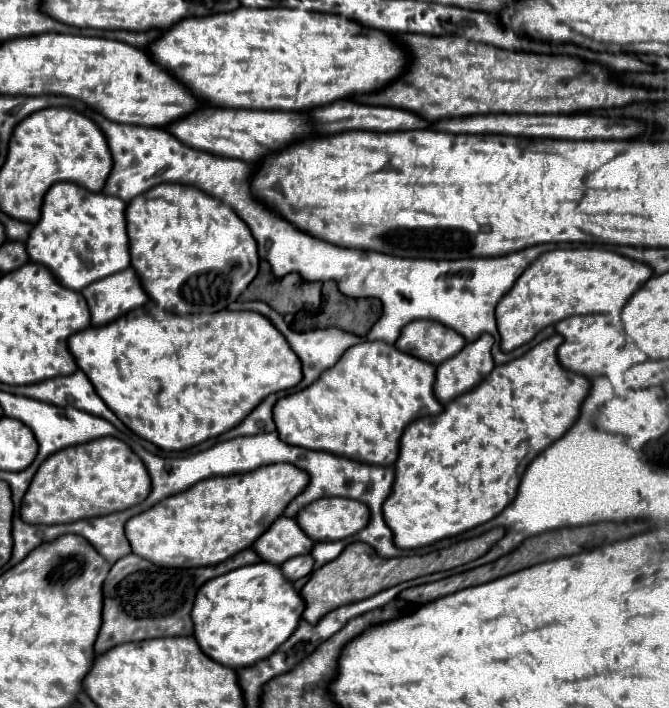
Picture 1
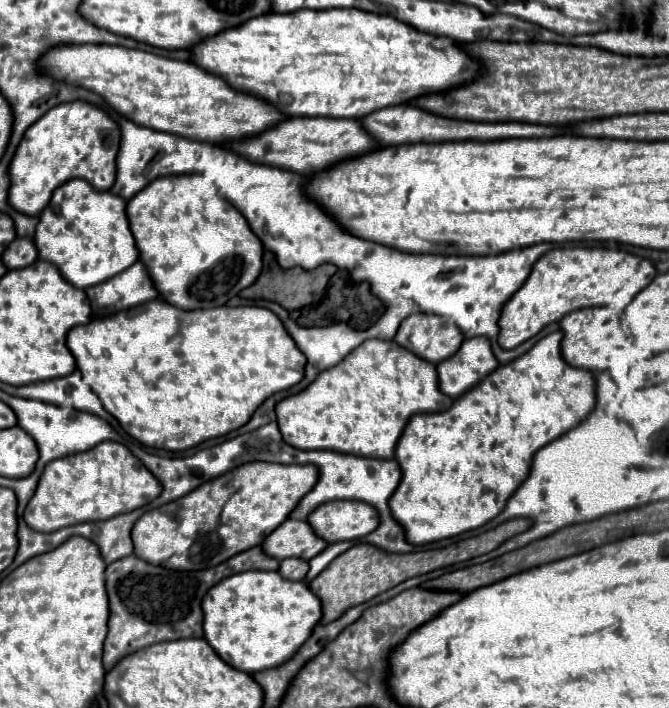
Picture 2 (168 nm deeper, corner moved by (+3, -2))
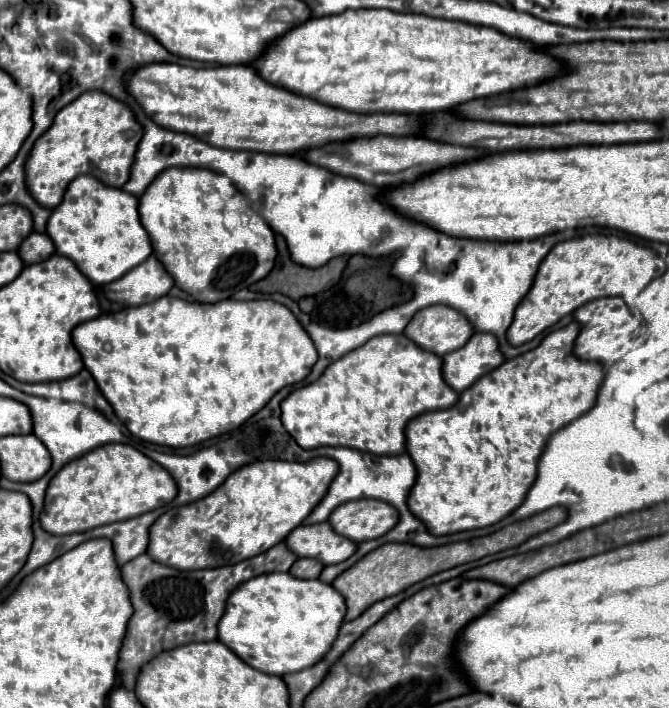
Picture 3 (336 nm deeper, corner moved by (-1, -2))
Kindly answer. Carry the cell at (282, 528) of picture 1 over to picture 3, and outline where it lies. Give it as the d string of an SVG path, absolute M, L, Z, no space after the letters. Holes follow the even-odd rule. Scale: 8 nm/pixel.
M329 523L301 525L285 541L295 555L321 559L323 565L343 563L357 551L357 543L335 533Z

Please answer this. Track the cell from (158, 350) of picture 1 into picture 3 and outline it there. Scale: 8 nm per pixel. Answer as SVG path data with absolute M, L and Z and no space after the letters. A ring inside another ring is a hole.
M161 297L157 301L139 305L139 307L129 307L123 309L119 313L107 313L107 315L99 315L97 319L91 319L87 323L81 323L79 327L75 327L73 331L73 345L75 349L81 353L85 369L91 371L95 383L99 383L99 389L103 391L105 399L111 403L111 407L115 409L115 415L125 423L125 427L139 439L149 441L149 443L157 443L157 445L167 445L167 447L189 447L189 445L197 445L201 441L207 441L211 437L229 433L233 429L237 429L241 423L245 423L249 417L253 417L261 407L267 405L267 401L283 387L293 385L303 381L311 367L317 361L317 351L315 345L311 341L311 337L307 335L307 331L301 327L301 323L297 321L297 317L281 303L271 301L271 299L255 299L255 301L235 301L235 299L227 299L223 303L189 303L183 301L179 297Z

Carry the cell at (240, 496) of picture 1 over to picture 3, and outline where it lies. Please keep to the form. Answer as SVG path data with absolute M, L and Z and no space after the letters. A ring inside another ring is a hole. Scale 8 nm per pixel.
M317 457L305 463L297 461L255 461L241 467L217 487L211 495L169 509L151 527L147 555L157 563L179 569L207 569L251 559L285 537L303 523L303 519L325 497L339 471L337 461Z

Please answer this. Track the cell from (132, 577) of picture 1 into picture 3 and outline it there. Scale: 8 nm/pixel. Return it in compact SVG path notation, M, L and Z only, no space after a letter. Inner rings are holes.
M279 543L275 547L271 547L269 551L253 557L253 559L245 559L241 563L235 565L227 565L227 567L217 567L217 569L201 569L201 571L179 571L167 565L161 565L157 561L153 561L149 555L139 555L133 561L125 563L121 567L123 573L123 581L127 583L129 591L131 591L131 603L133 603L133 617L129 619L127 625L127 635L121 647L121 655L119 655L119 673L121 673L121 681L123 687L133 691L135 683L137 683L137 675L141 671L141 667L145 663L149 663L155 655L187 645L191 641L215 641L217 639L217 623L225 613L225 603L227 597L245 581L245 579L253 579L255 575L261 573L275 573L275 571L289 571L291 565L297 561L299 557L295 557L293 551L289 551L287 543Z

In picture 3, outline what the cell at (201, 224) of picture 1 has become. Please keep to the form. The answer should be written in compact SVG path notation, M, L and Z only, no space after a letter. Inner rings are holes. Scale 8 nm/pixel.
M175 167L159 173L139 199L141 223L147 229L155 257L165 265L175 285L191 293L199 303L217 303L233 297L239 289L245 289L261 281L275 263L275 233L263 217L251 207L251 203L235 189L229 177L213 173L209 169Z

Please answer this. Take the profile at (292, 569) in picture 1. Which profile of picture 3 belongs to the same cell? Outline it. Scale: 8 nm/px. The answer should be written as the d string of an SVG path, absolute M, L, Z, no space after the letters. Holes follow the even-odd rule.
M297 559L295 565L291 567L291 575L299 577L299 579L317 579L319 573L323 571L323 563L317 559Z

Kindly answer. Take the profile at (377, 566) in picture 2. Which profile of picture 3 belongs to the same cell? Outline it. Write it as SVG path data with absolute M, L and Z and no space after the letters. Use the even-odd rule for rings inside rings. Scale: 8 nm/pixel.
M553 507L547 509L543 513L537 513L529 519L523 521L515 521L491 535L485 537L477 537L477 539L469 539L469 541L459 541L459 543L447 543L441 547L419 547L419 545L411 545L411 543L387 543L381 545L379 549L371 551L369 555L365 555L359 563L355 563L351 569L347 569L343 575L339 575L333 581L333 587L339 589L345 597L347 603L347 615L345 621L357 619L367 607L371 607L373 603L381 601L383 597L393 597L395 593L405 591L407 587L411 587L413 583L419 583L435 573L441 573L445 569L451 569L455 565L463 565L469 561L477 561L481 557L487 555L495 555L499 551L505 551L509 547L517 547L521 543L525 543L527 539L553 529L555 525L563 523L567 519L567 509L565 507Z

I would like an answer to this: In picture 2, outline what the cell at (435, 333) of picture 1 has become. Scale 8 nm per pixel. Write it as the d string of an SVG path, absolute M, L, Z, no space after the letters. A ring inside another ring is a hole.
M415 313L401 323L393 341L421 359L441 363L443 359L455 355L463 339L463 333L453 321L439 315Z

